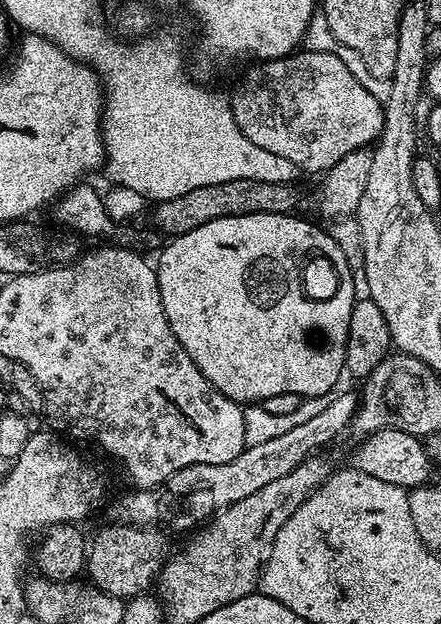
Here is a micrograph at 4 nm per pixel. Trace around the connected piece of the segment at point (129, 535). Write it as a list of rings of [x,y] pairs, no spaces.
[[[114,523],[109,526],[89,540],[84,568],[85,574],[90,574],[89,582],[105,595],[133,597],[149,592],[172,551],[166,540],[167,532],[154,525],[131,527],[129,523]]]

